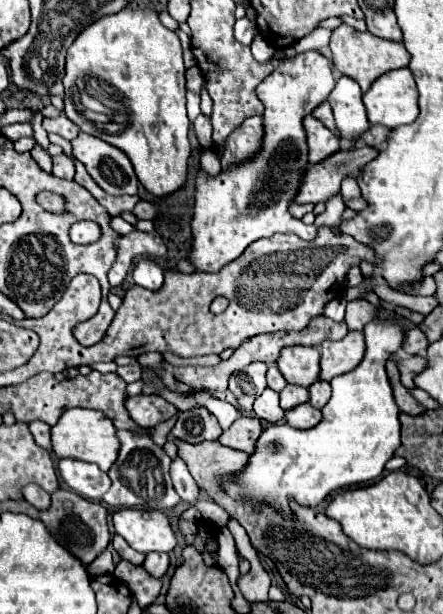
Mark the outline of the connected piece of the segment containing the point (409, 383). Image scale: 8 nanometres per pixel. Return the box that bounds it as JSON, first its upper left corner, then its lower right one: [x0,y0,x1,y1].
[393,353,427,389]

